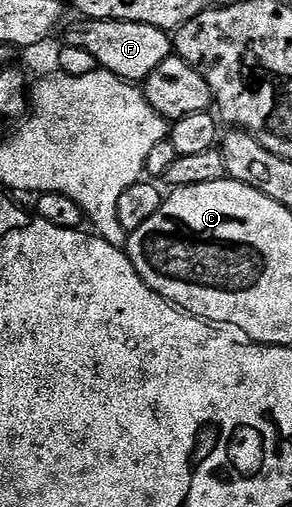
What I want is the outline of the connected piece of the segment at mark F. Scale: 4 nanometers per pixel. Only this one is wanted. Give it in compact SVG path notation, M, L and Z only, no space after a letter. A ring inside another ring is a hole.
M76 19L76 24L67 32L67 44L81 46L89 50L93 58L99 60L102 71L112 72L128 82L142 82L173 54L172 37L157 26L145 26L141 22L121 22L120 20Z

